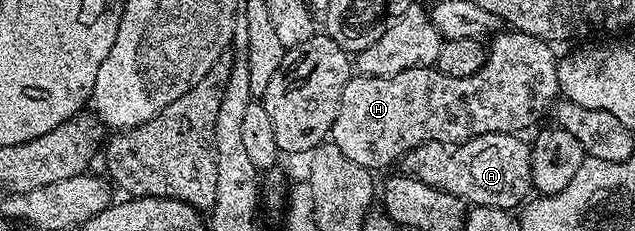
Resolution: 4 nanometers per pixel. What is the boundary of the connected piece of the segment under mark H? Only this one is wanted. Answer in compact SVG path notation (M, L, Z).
M505 29L492 36L491 42L487 47L488 55L485 64L471 77L447 77L442 71L437 70L436 66L407 69L403 73L395 73L386 79L383 77L354 74L347 81L347 85L343 85L343 97L339 97L339 113L335 113L331 141L335 145L339 145L339 149L343 154L351 161L355 161L355 165L363 165L367 170L377 173L380 172L380 167L389 167L393 162L394 166L398 161L405 158L406 153L413 151L416 147L424 143L462 143L463 141L474 139L487 133L503 133L504 135L525 133L525 130L532 123L538 122L537 124L540 124L542 122L540 119L544 115L547 115L547 112L554 106L555 100L559 95L559 88L557 86L557 64L559 59L556 54L553 56L553 51L549 47L552 46L546 40L537 39L534 35L528 35L522 31Z

